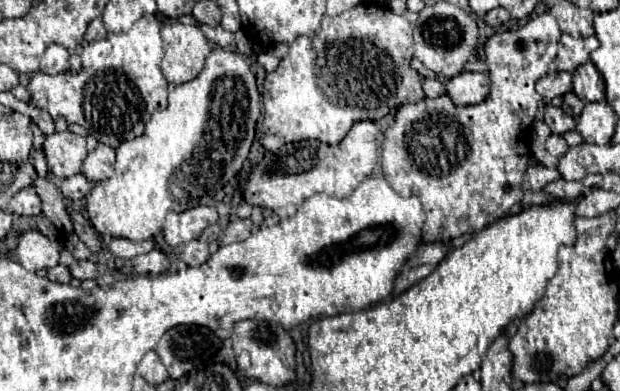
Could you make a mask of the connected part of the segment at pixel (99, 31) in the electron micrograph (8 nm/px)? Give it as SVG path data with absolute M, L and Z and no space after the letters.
M94 18L94 20L90 22L90 26L88 26L88 30L86 30L84 40L86 40L86 42L94 42L94 40L104 40L106 36L108 36L108 32L106 32L106 28L104 28L104 24L102 24L102 18Z

